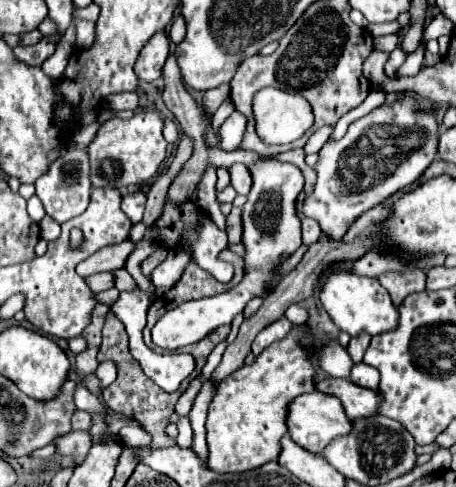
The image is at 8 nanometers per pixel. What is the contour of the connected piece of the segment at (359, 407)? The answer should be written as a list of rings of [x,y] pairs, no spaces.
[[[324,378],[316,382],[316,388],[326,394],[338,396],[350,420],[376,416],[382,404],[380,392],[374,392],[370,388],[360,388],[358,384],[352,384],[352,380],[348,378]]]

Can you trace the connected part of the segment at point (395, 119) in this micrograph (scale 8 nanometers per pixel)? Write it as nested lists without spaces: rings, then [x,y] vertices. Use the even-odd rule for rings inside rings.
[[[404,96],[402,100],[396,100],[394,104],[374,108],[370,114],[350,124],[344,138],[328,140],[324,148],[318,152],[318,162],[314,166],[316,184],[312,194],[308,194],[302,202],[304,216],[316,220],[324,236],[342,238],[348,232],[350,224],[360,214],[374,208],[382,200],[410,188],[424,174],[424,170],[438,156],[438,138],[440,138],[440,124],[436,120],[436,114],[420,110],[418,102],[410,96]]]

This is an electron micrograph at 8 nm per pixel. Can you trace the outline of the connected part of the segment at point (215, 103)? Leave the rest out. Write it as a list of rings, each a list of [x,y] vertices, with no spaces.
[[[230,84],[218,86],[218,88],[214,88],[214,90],[206,90],[202,104],[204,104],[204,108],[208,110],[208,114],[210,114],[210,112],[216,112],[216,108],[224,102],[224,98],[228,98],[228,94],[230,94]]]

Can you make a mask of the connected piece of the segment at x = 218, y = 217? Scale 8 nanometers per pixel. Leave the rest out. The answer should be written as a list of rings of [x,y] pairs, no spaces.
[[[208,168],[206,176],[200,180],[196,192],[194,192],[194,202],[204,204],[204,208],[210,212],[210,218],[214,224],[226,232],[226,218],[220,214],[220,204],[216,200],[216,170]]]

